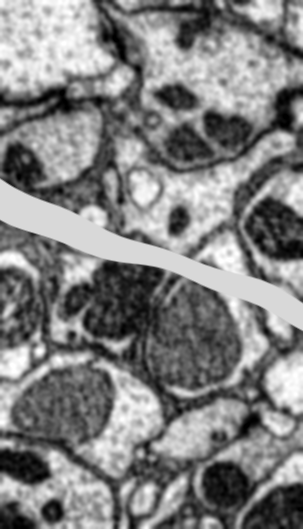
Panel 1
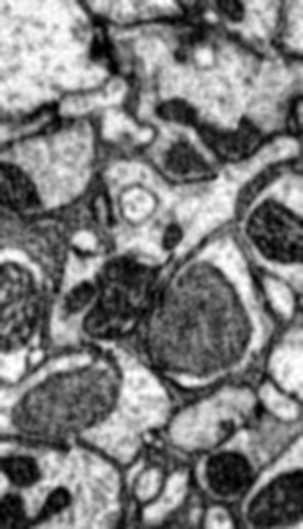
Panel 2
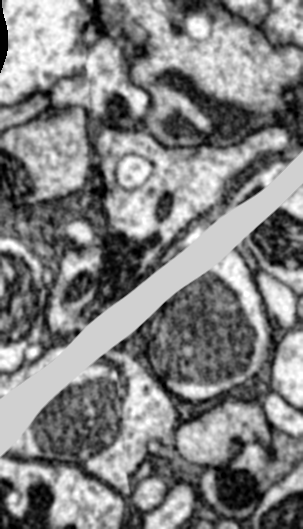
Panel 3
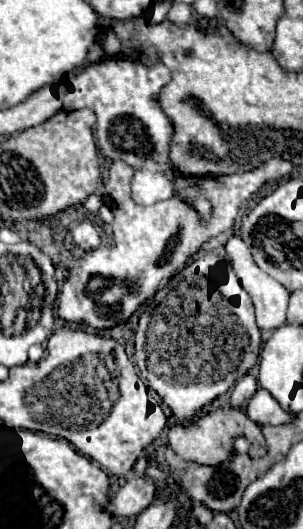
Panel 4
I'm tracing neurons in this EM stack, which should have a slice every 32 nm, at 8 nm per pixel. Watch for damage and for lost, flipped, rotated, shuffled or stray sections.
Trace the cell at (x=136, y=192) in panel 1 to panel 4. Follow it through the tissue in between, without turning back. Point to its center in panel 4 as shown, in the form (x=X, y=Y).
(x=131, y=126)

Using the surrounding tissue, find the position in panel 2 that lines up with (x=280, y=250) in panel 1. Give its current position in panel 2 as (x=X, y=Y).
(x=280, y=253)

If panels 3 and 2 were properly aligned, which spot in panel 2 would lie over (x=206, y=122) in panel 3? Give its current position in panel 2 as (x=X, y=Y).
(x=213, y=154)

